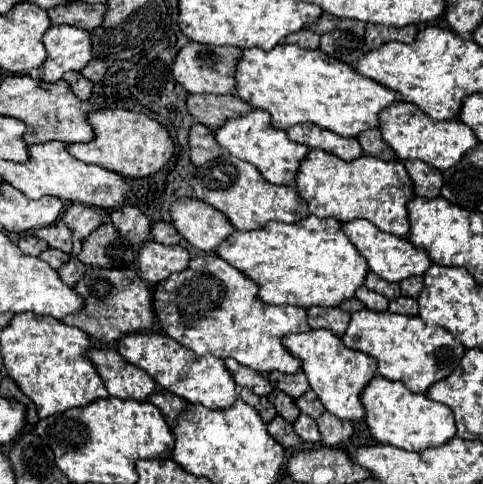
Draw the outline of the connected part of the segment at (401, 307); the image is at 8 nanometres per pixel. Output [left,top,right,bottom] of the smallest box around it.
[388,296,418,314]

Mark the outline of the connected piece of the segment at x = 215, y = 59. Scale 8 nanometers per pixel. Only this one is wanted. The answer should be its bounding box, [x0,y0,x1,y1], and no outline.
[172,42,240,94]

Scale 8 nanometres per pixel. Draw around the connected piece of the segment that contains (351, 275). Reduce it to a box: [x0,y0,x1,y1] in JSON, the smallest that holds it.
[216,216,368,306]

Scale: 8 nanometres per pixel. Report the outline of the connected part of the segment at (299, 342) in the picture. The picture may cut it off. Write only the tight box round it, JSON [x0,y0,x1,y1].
[282,328,376,422]

